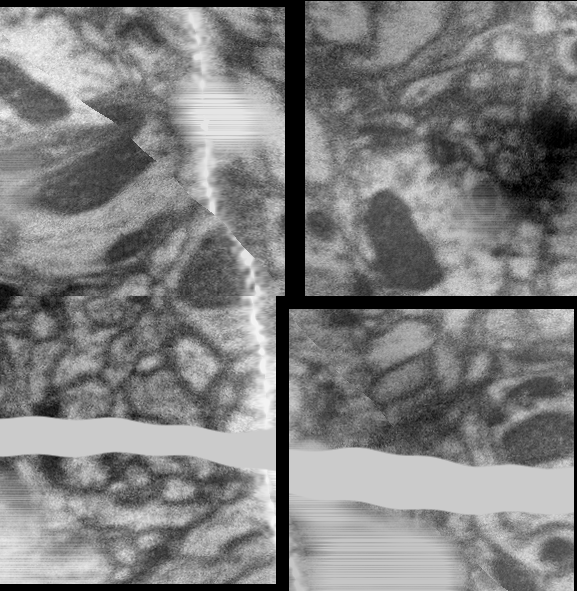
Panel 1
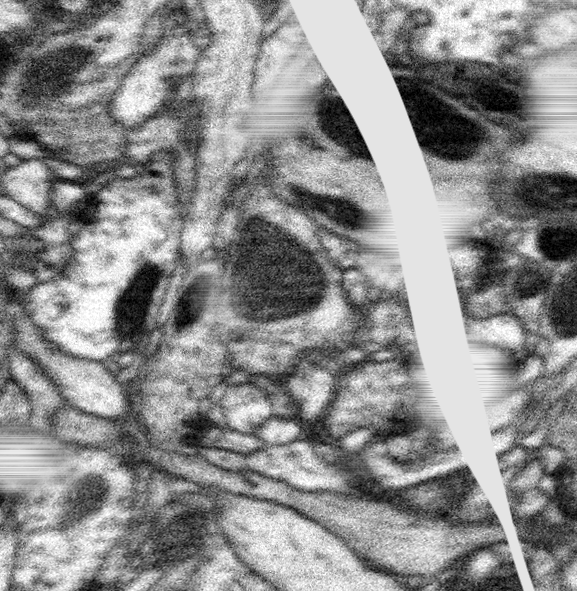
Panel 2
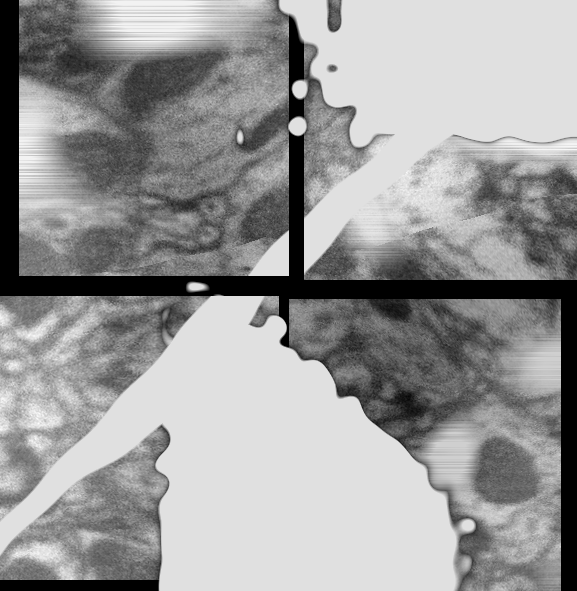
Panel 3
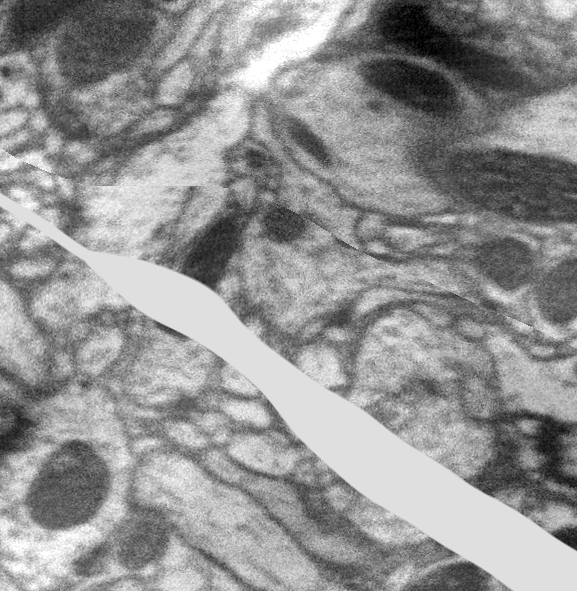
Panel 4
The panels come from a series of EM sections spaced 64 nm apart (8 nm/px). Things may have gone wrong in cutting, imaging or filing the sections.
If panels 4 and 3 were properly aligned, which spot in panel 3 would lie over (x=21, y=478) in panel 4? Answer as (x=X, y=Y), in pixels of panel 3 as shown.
(x=549, y=465)

